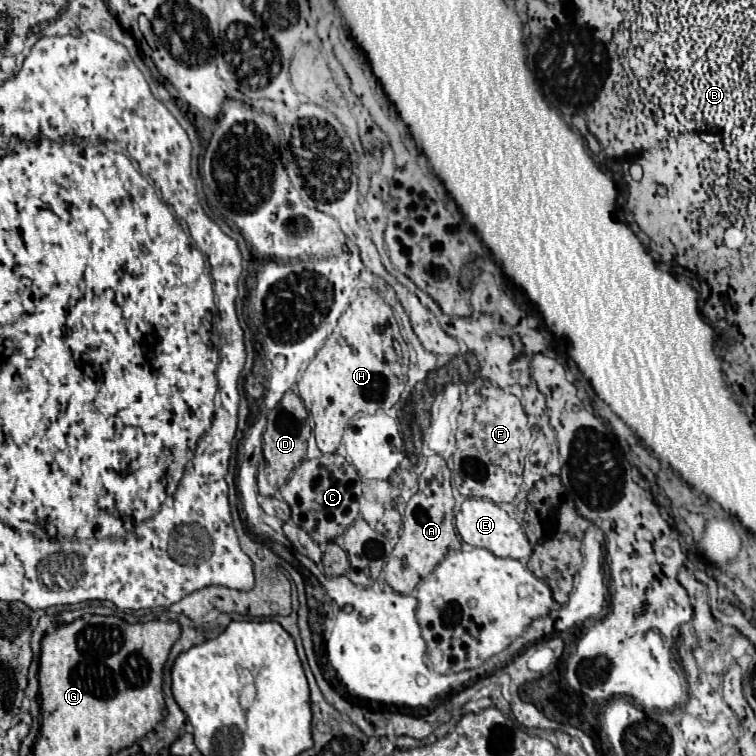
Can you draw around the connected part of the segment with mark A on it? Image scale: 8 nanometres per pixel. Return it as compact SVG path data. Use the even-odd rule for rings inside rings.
M432 456L426 472L420 476L420 490L406 504L402 516L402 534L388 558L384 576L386 582L402 594L410 594L422 578L426 578L434 566L450 552L460 548L460 540L454 530L454 496L450 486L450 470L440 456Z

